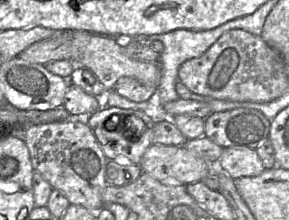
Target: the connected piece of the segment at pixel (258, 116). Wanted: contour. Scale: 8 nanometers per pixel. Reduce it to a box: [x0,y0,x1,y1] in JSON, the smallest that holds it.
[204,109,271,149]

